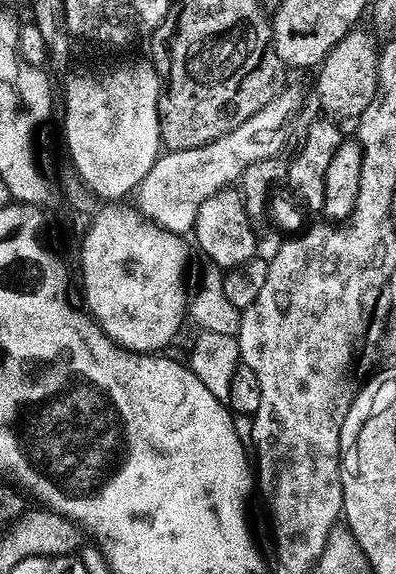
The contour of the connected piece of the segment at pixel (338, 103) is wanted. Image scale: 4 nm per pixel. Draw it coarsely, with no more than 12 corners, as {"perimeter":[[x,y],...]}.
{"perimeter":[[351,29],[316,70],[318,106],[361,118],[378,87],[379,43]]}

